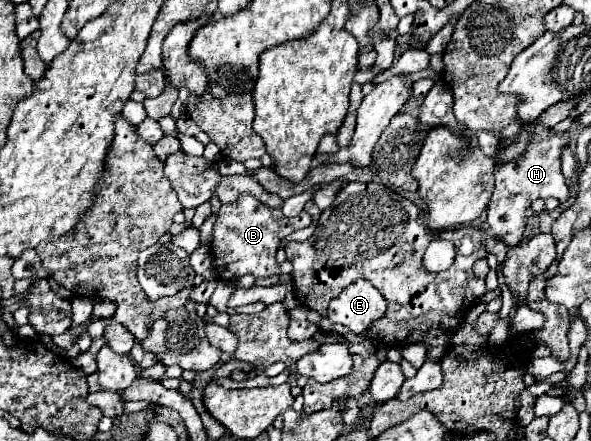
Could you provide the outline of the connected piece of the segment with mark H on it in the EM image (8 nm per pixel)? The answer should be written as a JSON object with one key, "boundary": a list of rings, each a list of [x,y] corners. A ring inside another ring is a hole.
{"boundary":[[[539,124],[535,126],[533,138],[521,156],[503,164],[495,164],[495,192],[487,208],[487,222],[493,234],[509,248],[517,246],[523,238],[523,230],[527,226],[525,210],[533,200],[557,198],[559,202],[567,202],[571,198],[571,190],[561,174],[561,152],[565,146],[569,146],[569,132],[551,132],[551,128]]]}

